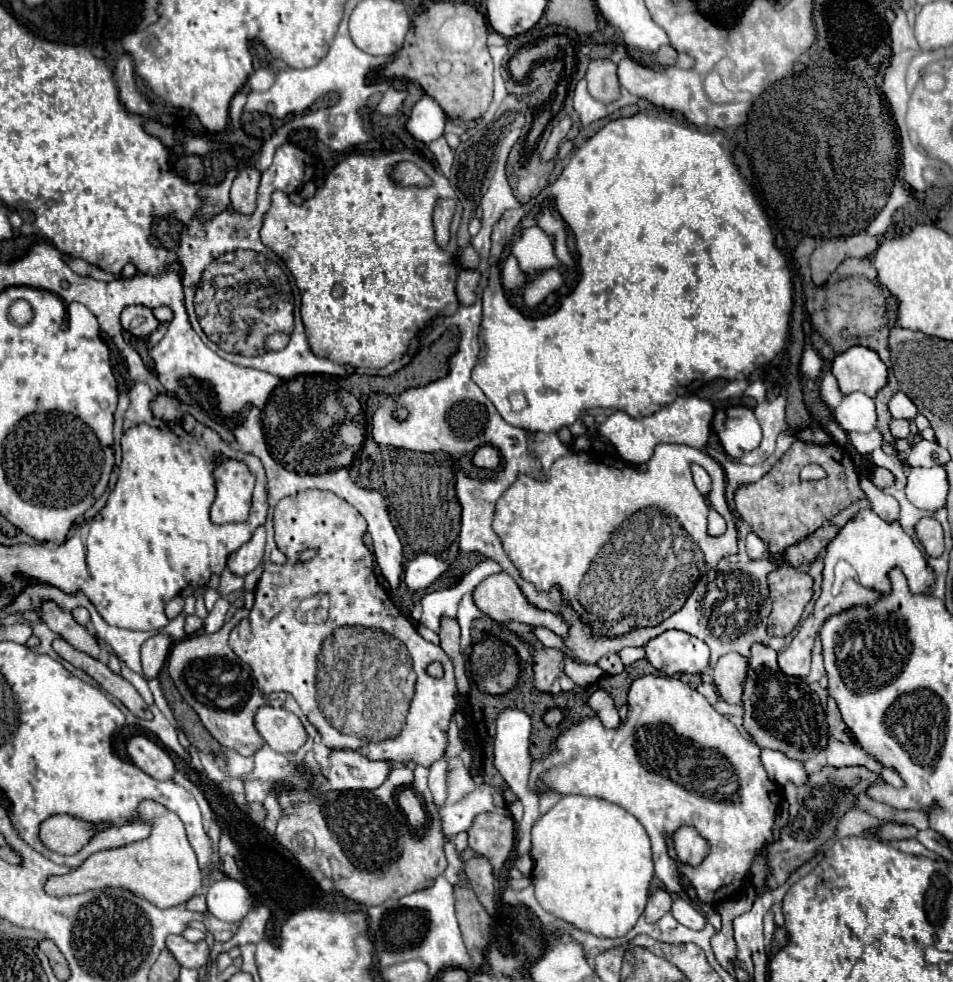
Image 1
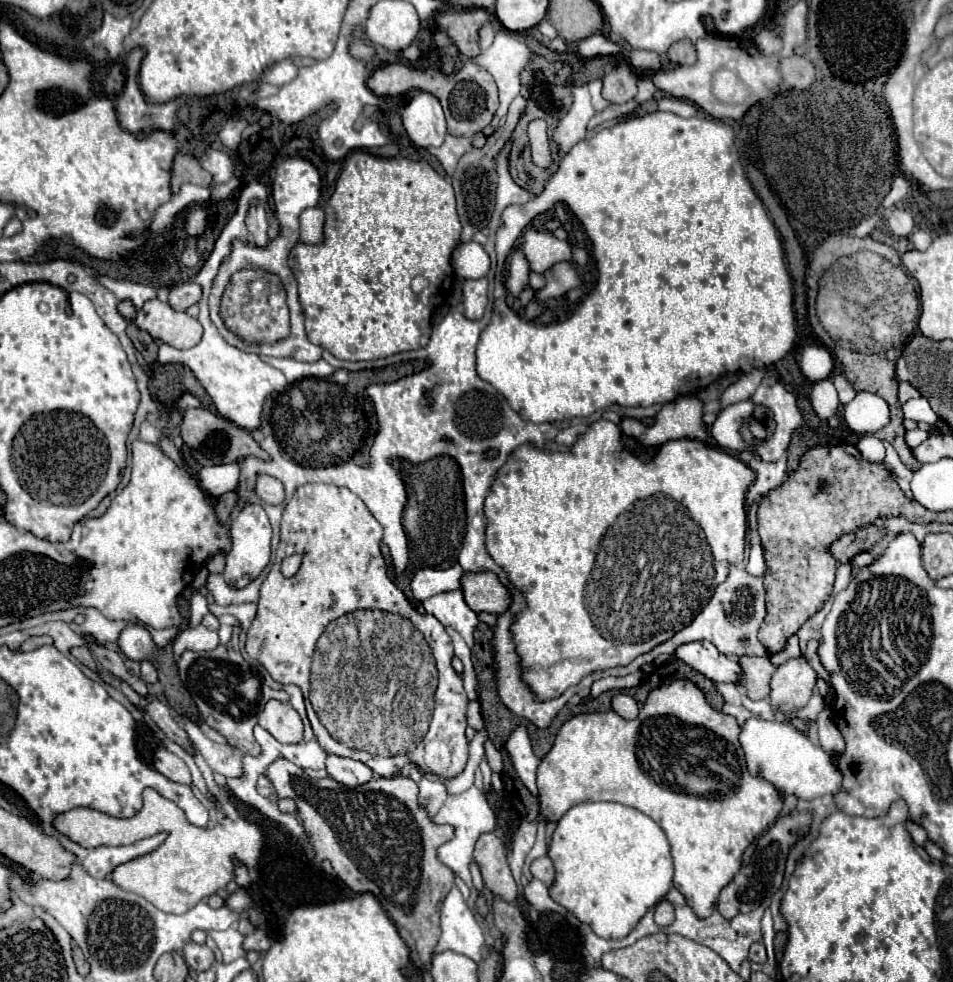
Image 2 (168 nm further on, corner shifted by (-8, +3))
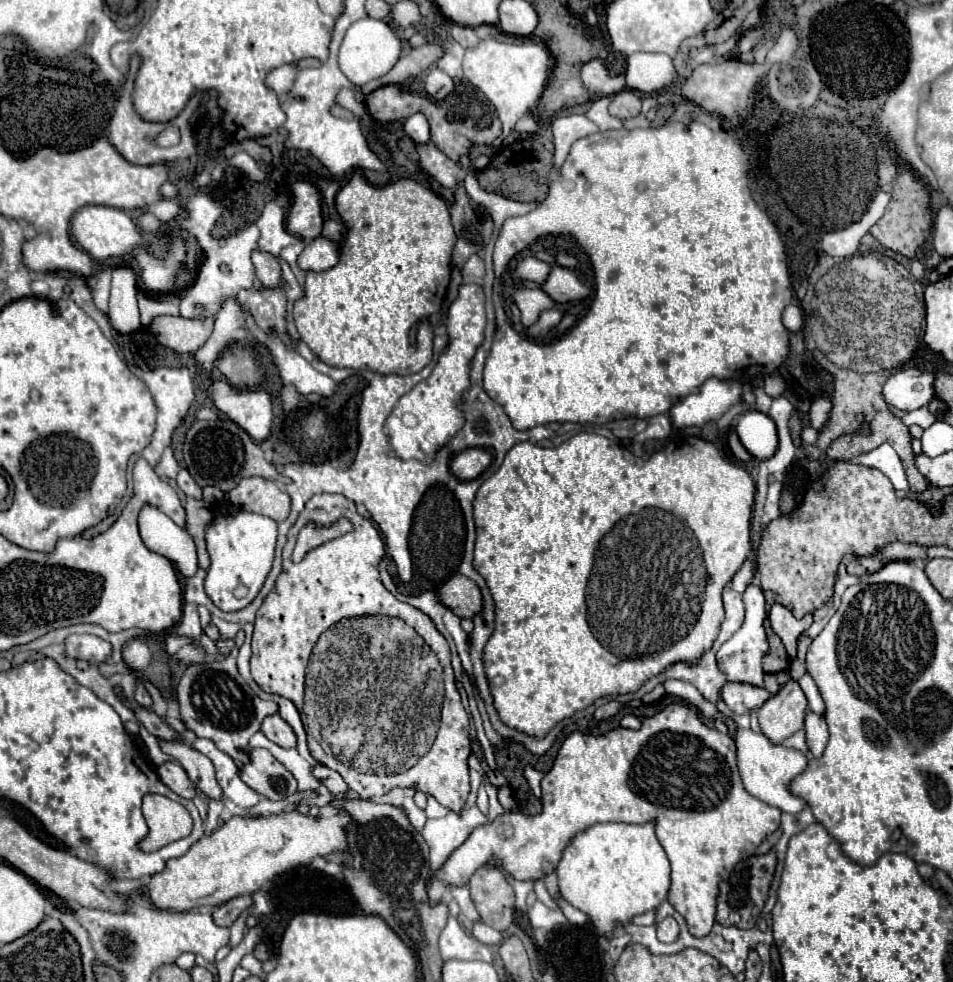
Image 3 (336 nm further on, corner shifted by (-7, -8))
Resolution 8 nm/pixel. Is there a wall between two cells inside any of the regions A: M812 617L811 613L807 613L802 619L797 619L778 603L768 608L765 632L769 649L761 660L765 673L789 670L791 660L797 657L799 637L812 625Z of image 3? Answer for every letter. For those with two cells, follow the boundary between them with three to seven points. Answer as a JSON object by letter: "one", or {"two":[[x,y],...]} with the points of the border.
{"A":{"two":[[766,622],[783,642],[785,653],[790,660]]}}

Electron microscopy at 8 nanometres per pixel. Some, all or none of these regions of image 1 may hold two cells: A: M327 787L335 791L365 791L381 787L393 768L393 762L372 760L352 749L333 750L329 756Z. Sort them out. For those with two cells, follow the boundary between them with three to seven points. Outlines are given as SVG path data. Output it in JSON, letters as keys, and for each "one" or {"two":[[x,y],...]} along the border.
{"A":"one"}

